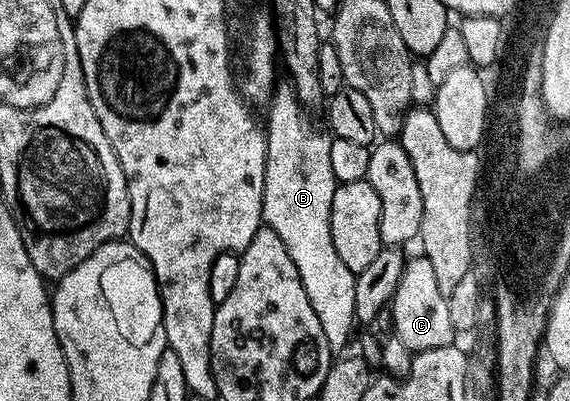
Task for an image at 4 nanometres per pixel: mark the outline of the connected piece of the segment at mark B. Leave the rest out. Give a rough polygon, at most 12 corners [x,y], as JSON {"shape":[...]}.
{"shape":[[291,85],[268,104],[262,222],[340,352],[356,275],[334,252],[332,138]]}

